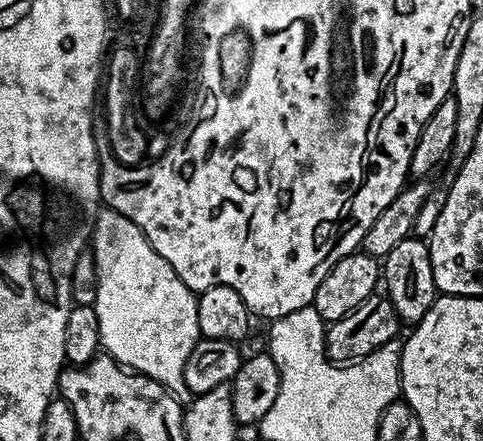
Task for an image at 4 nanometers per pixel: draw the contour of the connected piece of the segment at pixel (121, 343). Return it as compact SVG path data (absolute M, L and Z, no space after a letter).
M104 208L97 213L90 231L90 249L96 258L98 272L98 292L94 305L103 353L129 370L158 380L158 384L165 386L170 393L179 395L184 390L182 368L186 368L186 356L190 356L194 344L202 337L198 328L197 295L182 284L174 268L170 268L170 264L166 264L166 260L154 252L142 228L138 228L134 220L126 220L122 212Z

